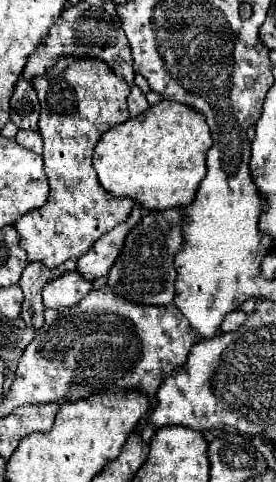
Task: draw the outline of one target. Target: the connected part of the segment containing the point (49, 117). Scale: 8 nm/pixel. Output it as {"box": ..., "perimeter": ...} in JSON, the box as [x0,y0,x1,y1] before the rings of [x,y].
{"box":[16,57,134,267],"perimeter":[[[62,57],[54,67],[46,71],[46,75],[32,81],[42,113],[38,121],[38,131],[44,139],[44,171],[48,175],[50,183],[50,197],[44,207],[34,209],[26,215],[22,215],[16,221],[16,231],[20,235],[20,247],[28,253],[28,261],[40,261],[46,267],[58,267],[66,259],[79,259],[94,245],[96,239],[100,239],[104,233],[112,231],[116,225],[124,223],[132,211],[134,201],[128,197],[114,197],[110,195],[98,181],[96,171],[92,167],[92,151],[102,137],[102,133],[110,127],[116,127],[130,119],[130,111],[126,105],[126,97],[130,93],[130,87],[126,81],[118,79],[110,67],[100,59],[72,59]]]}

